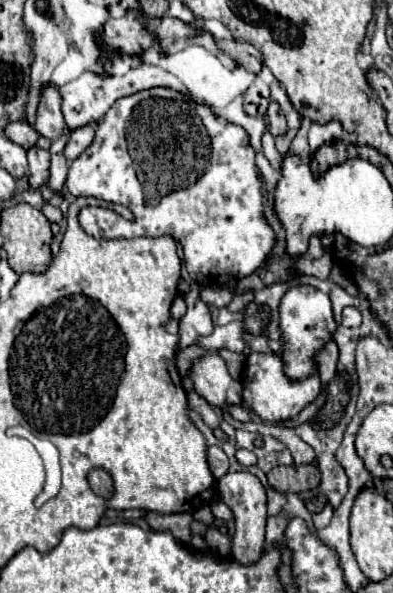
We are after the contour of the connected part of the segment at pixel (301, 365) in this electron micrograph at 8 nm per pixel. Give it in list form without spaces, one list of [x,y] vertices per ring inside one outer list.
[[[313,287],[289,289],[279,305],[279,329],[283,343],[283,351],[279,355],[283,359],[285,375],[293,381],[301,381],[309,375],[319,373],[319,363],[315,357],[323,349],[323,345],[333,339],[333,333],[337,329],[329,297]]]

